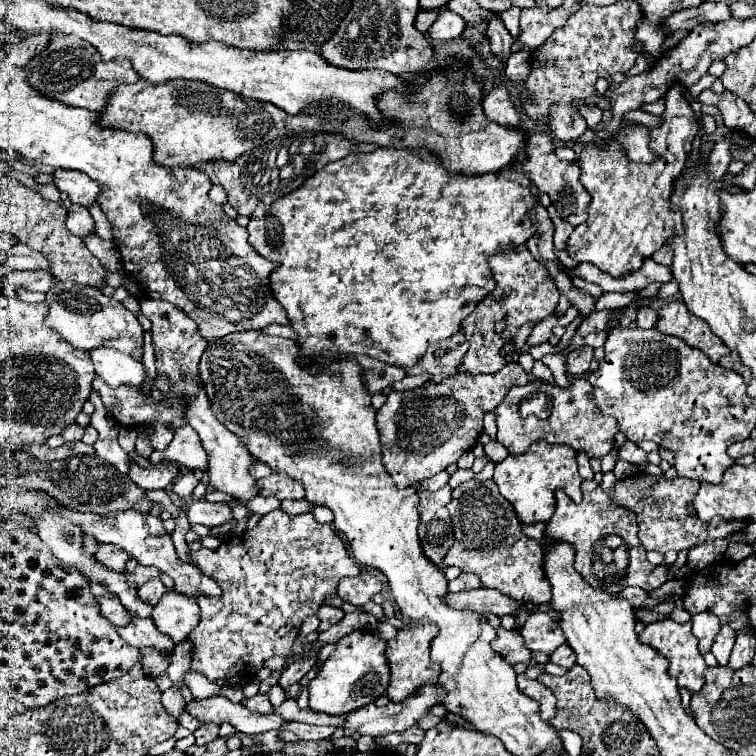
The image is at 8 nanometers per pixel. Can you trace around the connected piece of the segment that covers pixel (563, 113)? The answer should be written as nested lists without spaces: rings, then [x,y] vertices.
[[[552,105],[550,111],[548,127],[560,141],[576,141],[588,129],[584,117],[570,105]]]

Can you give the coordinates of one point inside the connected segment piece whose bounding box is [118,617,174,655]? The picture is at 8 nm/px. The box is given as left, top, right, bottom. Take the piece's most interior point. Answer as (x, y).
(141, 632)

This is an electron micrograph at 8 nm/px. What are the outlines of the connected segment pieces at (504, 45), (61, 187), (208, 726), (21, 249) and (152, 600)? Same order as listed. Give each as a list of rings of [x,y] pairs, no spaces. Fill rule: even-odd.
[[[492,19],[488,23],[488,37],[490,37],[490,49],[492,49],[492,53],[498,59],[506,61],[510,57],[510,53],[512,53],[510,47],[514,43],[514,37],[506,31],[506,27],[502,25],[500,19]]]
[[[56,169],[52,173],[52,183],[60,193],[66,193],[72,203],[78,203],[84,207],[94,203],[96,195],[100,193],[100,185],[94,179],[70,169]]]
[[[200,723],[194,731],[196,745],[206,745],[218,737],[218,725],[216,723]]]
[[[18,245],[10,251],[12,259],[8,261],[10,265],[14,265],[14,269],[18,271],[32,271],[32,269],[42,269],[42,271],[48,271],[50,269],[50,263],[48,259],[40,253],[40,251],[34,251],[26,245]]]
[[[152,579],[152,581],[144,583],[144,585],[138,589],[140,601],[144,601],[144,603],[148,603],[148,605],[152,605],[152,607],[162,599],[164,593],[166,593],[166,587],[164,587],[164,583],[162,583],[160,579]]]

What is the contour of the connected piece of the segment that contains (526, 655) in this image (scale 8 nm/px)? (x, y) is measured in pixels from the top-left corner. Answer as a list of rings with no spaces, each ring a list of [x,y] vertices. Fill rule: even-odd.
[[[502,625],[496,629],[496,639],[492,641],[492,647],[510,663],[510,665],[516,665],[520,661],[530,661],[532,659],[532,653],[524,647],[524,641],[522,637],[512,631],[512,629],[504,629]]]

